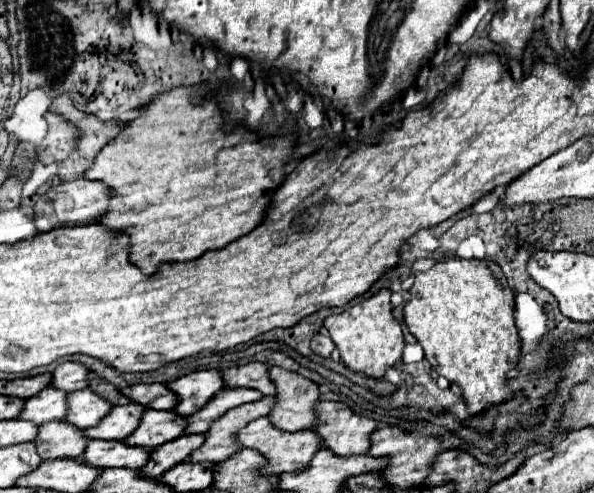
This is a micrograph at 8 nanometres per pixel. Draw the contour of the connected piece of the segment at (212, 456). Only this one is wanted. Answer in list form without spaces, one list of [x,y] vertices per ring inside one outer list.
[[[263,397],[255,403],[245,403],[241,407],[235,407],[227,411],[219,421],[215,421],[209,431],[205,433],[205,443],[195,449],[187,461],[191,463],[219,463],[225,457],[237,453],[241,449],[241,443],[235,439],[235,431],[243,429],[253,419],[269,415],[273,409],[273,397]]]

